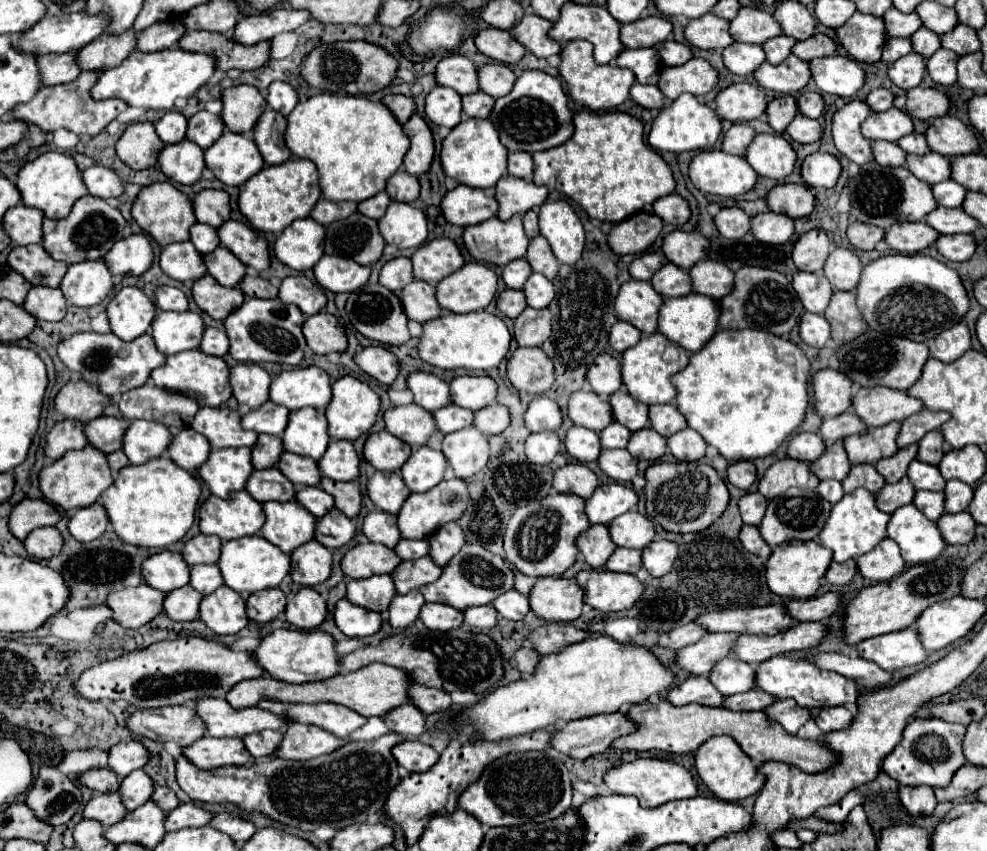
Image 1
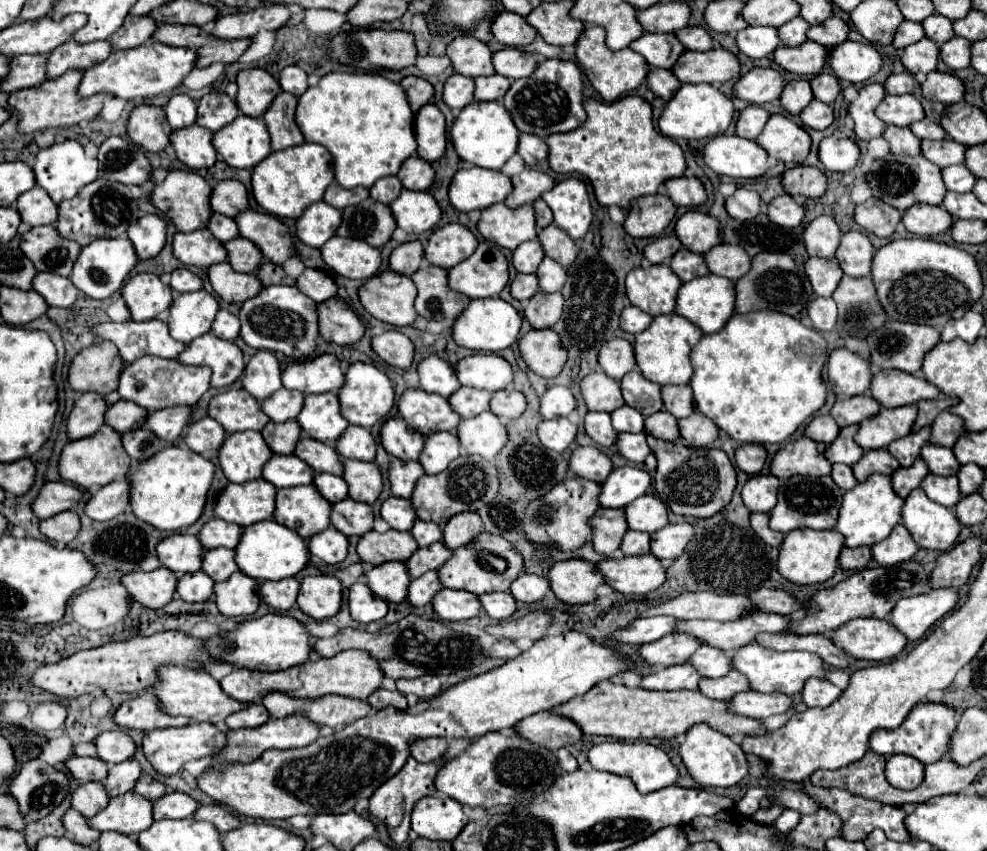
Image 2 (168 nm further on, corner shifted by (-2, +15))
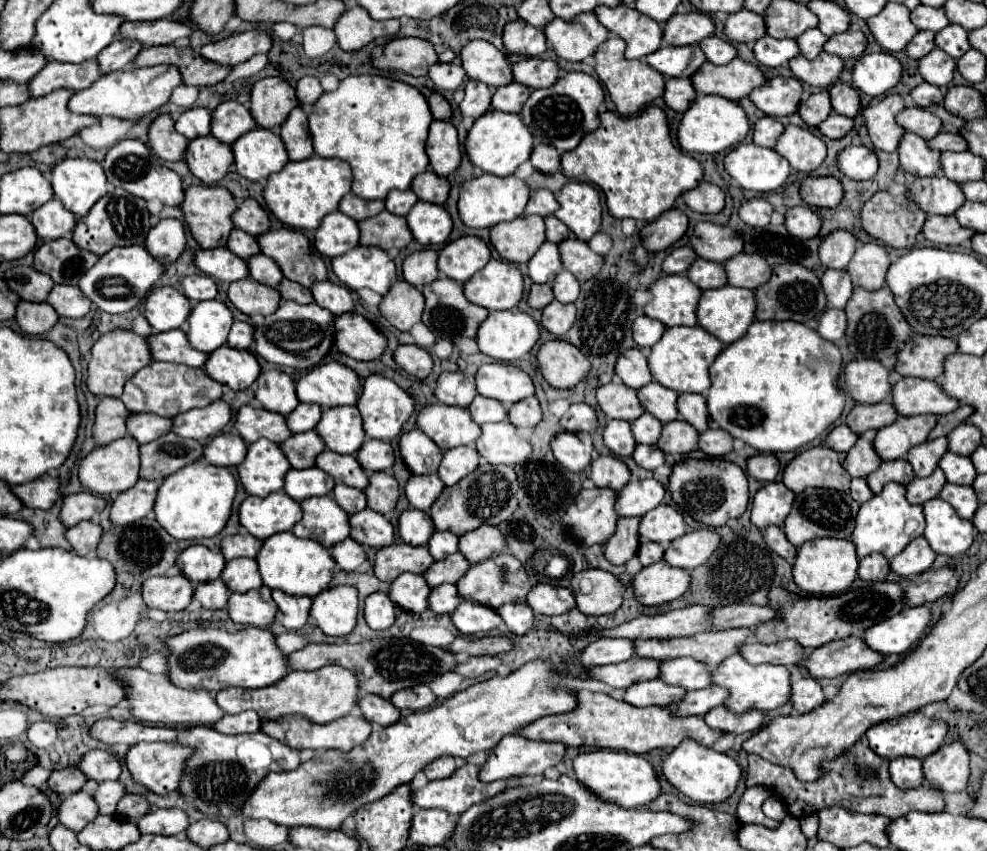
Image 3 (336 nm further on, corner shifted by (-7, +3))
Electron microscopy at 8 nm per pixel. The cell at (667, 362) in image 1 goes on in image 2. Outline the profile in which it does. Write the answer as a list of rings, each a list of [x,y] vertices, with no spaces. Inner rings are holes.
[[[670,313],[670,315],[658,315],[650,327],[642,333],[636,335],[634,341],[634,357],[636,357],[636,365],[640,367],[640,373],[661,386],[684,385],[688,384],[692,377],[692,365],[690,365],[690,349],[700,341],[702,331],[692,325],[688,319]]]

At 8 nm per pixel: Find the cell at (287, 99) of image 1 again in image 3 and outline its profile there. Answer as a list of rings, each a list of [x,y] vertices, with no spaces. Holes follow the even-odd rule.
[[[303,77],[297,83],[297,99],[301,103],[315,103],[323,95],[323,87],[315,77]]]

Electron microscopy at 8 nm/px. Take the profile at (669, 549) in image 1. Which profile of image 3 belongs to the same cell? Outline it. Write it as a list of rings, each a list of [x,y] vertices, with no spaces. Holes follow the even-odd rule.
[[[713,529],[689,531],[667,545],[665,561],[673,567],[691,571],[697,565],[705,565],[705,561],[709,561],[709,557],[715,553],[717,545],[719,537]]]

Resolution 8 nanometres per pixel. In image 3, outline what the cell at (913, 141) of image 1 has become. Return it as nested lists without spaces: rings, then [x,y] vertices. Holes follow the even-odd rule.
[[[939,133],[937,137],[933,137],[929,141],[929,147],[937,149],[937,151],[961,152],[965,151],[969,145],[959,133]]]

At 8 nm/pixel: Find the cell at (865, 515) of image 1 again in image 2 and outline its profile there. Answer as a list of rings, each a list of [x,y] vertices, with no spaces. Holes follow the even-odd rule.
[[[874,473],[864,483],[858,483],[854,489],[844,493],[844,501],[842,501],[842,507],[840,507],[836,531],[840,531],[844,535],[844,539],[846,539],[844,545],[846,547],[860,547],[860,545],[872,547],[874,543],[886,539],[890,535],[890,531],[894,529],[894,525],[900,523],[902,505],[904,505],[904,499],[900,499],[892,491],[890,477]]]

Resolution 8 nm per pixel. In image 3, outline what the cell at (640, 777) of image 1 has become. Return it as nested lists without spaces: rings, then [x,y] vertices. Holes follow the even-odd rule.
[[[591,751],[577,755],[573,759],[573,771],[575,779],[585,785],[591,793],[597,793],[597,797],[605,797],[605,801],[613,801],[615,805],[621,805],[625,809],[635,807],[647,807],[649,801],[653,801],[661,789],[655,775],[655,769],[649,761],[645,761],[639,755],[627,755],[627,753],[615,753],[615,751]]]

